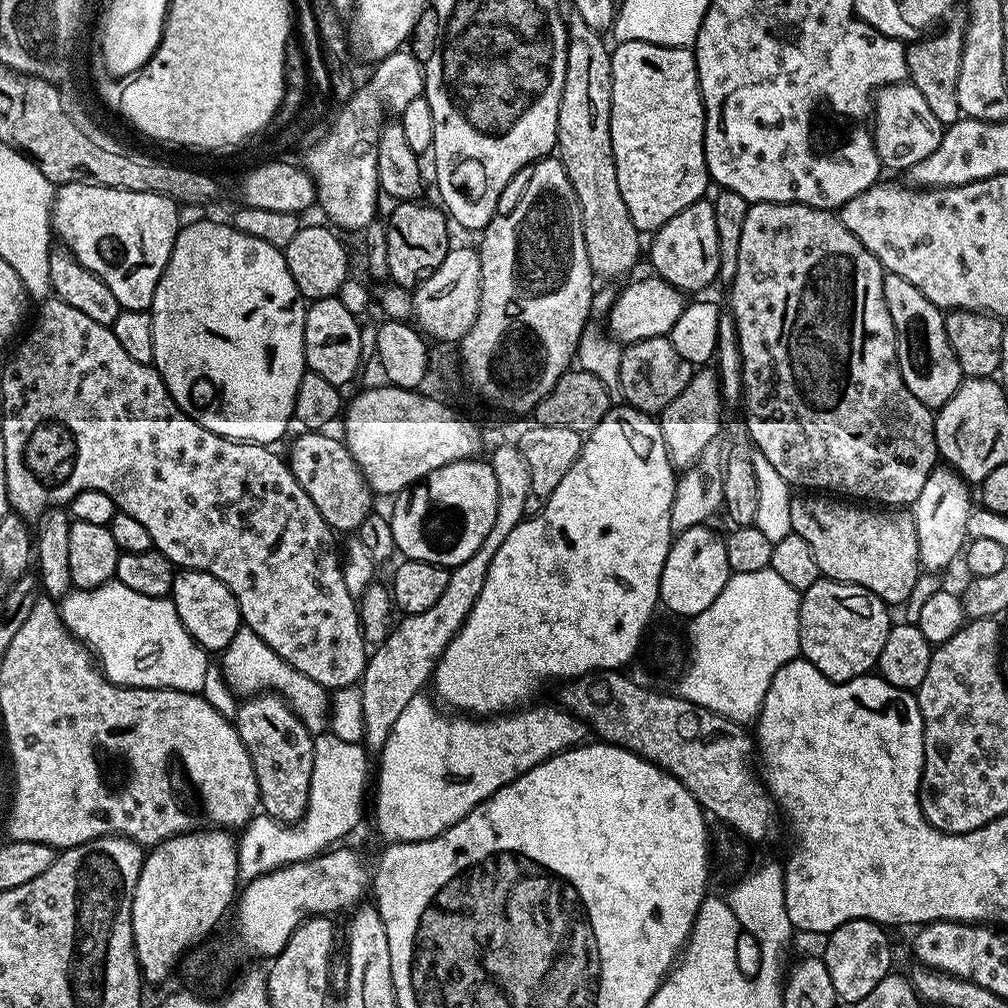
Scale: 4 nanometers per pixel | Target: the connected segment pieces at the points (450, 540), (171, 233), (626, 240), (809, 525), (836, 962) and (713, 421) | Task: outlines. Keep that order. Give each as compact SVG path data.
M484 458L450 462L427 476L426 483L417 482L395 493L393 500L390 523L397 553L409 560L441 564L449 570L478 550L498 510L494 470Z
M62 184L55 189L52 201L52 230L59 243L112 291L121 309L149 311L158 282L166 270L176 235L180 233L181 209L168 196L149 192L131 192L97 184Z
M575 14L567 17L568 25L568 61L566 62L566 82L562 90L562 102L558 106L558 130L556 132L556 148L558 159L566 166L566 174L570 174L570 182L574 186L574 194L578 194L578 202L582 210L582 234L586 242L586 254L590 258L590 266L597 277L600 276L624 276L640 260L640 240L642 233L634 226L634 218L630 218L630 210L626 210L626 202L622 198L622 190L618 190L618 170L614 166L614 146L610 138L610 110L612 109L612 54L609 45L604 45L605 37L596 32L582 18Z
M796 494L790 522L792 531L810 542L821 577L862 586L889 606L907 605L922 575L918 530L911 511L881 510L824 494Z
M851 920L842 926L838 926L827 937L828 945L824 948L822 959L826 970L830 970L830 982L834 982L834 990L841 1001L848 1006L854 1006L882 978L886 978L893 971L892 968L892 944L881 925L873 920Z
M693 371L686 390L682 390L682 394L678 394L678 398L674 398L674 402L670 402L670 406L666 406L658 416L662 438L666 442L673 468L685 470L691 467L702 450L720 436L720 415L723 414L724 407L726 401L720 394L720 377L715 371Z

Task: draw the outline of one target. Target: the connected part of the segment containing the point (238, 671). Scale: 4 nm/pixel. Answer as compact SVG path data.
M242 626L238 634L230 642L230 646L222 653L224 659L224 680L232 692L237 692L240 698L255 696L261 692L274 691L288 699L293 710L300 716L300 720L312 735L318 735L330 729L333 734L343 741L359 744L364 739L364 715L362 714L362 694L359 687L338 688L331 693L332 717L328 720L330 712L328 708L329 691L314 682L301 671L294 670L285 662L283 655L266 646L254 630Z

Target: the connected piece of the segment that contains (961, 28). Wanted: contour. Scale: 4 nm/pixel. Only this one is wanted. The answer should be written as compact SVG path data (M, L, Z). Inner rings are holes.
M957 11L947 24L948 28L941 27L921 39L911 41L906 48L908 80L915 88L922 90L922 98L926 98L934 118L938 118L938 122L945 126L962 116L958 106L958 70L962 66L964 35L968 29L967 11Z

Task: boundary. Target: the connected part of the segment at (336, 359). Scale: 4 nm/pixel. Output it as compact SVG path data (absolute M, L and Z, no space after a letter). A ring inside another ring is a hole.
M339 295L311 301L304 314L304 362L307 371L322 374L326 382L337 386L350 383L360 368L360 351L364 348L360 323L357 316L342 306Z

